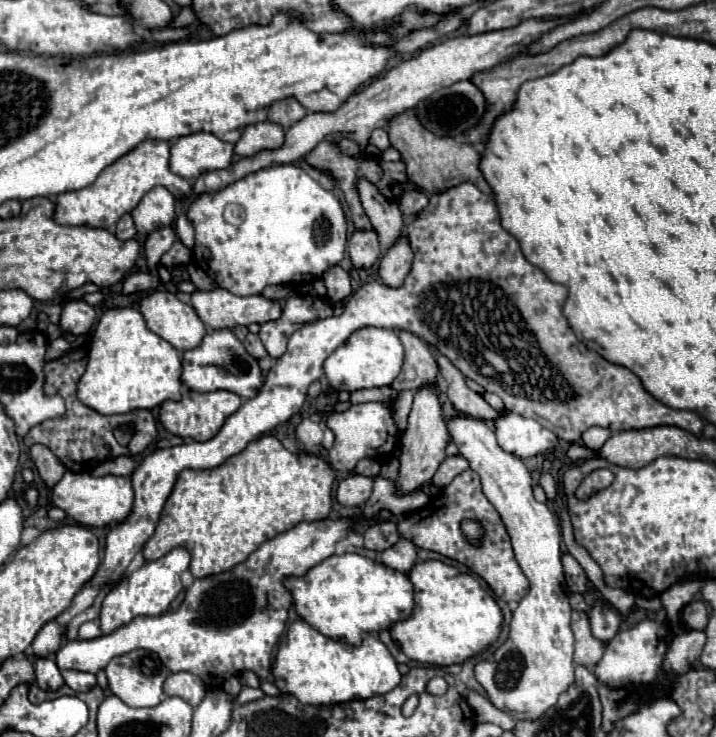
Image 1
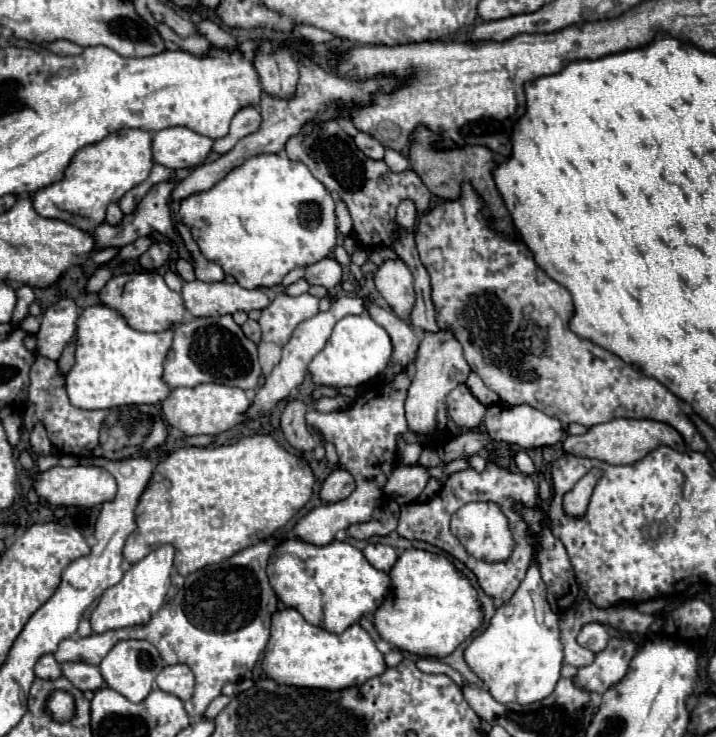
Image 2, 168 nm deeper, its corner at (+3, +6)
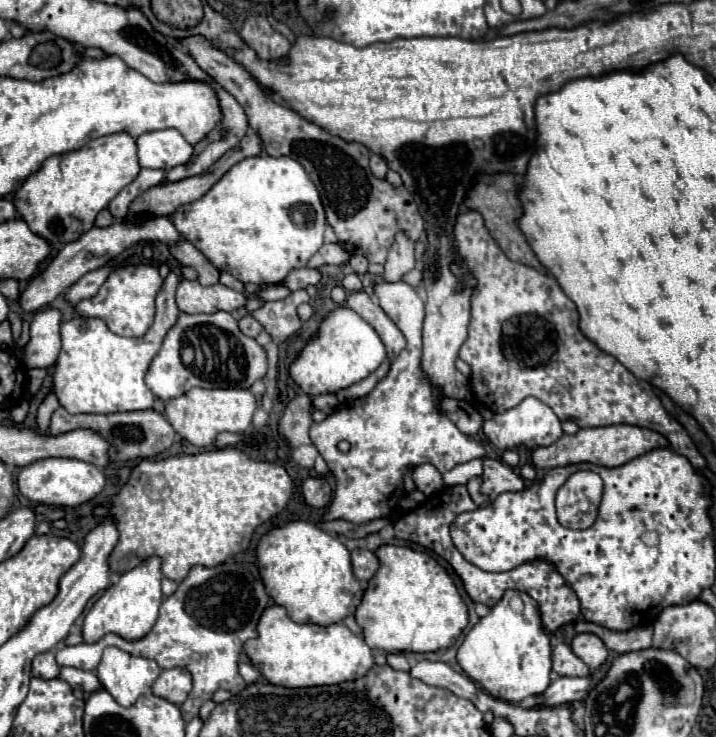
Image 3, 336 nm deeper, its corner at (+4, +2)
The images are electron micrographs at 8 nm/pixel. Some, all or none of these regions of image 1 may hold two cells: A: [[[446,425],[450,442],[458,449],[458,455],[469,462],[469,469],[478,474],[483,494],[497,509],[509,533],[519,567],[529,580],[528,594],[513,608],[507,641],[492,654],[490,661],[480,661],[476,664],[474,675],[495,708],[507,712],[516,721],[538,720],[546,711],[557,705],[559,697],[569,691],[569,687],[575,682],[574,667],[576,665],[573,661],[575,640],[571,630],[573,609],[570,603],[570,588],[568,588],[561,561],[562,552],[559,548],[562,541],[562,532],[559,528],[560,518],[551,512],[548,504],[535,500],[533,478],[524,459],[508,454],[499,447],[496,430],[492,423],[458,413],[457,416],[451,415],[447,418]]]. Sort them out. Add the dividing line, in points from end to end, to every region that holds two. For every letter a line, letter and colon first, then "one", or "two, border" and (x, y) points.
A: one

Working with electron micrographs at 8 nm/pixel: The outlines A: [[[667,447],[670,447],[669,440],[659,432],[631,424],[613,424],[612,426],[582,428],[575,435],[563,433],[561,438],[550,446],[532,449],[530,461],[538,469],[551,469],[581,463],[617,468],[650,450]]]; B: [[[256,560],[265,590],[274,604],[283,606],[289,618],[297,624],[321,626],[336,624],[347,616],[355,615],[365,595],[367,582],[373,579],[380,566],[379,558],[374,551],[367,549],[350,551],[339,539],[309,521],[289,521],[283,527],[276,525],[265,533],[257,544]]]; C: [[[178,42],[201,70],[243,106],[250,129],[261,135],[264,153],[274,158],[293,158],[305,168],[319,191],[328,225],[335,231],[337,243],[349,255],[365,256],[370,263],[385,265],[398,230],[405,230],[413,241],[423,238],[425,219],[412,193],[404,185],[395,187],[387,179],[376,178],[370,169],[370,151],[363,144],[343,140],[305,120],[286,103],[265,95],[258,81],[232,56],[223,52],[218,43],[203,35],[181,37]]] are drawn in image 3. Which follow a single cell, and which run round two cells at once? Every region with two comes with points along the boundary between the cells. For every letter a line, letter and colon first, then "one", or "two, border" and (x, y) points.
A: one
B: two, border (350, 551), (352, 571), (365, 585)
C: one

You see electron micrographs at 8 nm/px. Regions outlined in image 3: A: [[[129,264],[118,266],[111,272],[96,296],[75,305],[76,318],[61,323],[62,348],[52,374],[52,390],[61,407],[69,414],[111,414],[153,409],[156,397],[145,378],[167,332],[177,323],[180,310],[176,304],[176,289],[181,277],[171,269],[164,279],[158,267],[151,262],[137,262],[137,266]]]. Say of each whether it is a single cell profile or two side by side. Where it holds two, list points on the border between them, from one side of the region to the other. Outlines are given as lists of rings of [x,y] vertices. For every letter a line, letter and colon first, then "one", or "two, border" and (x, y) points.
A: two, border (164, 279), (155, 296), (153, 322), (143, 335), (119, 335), (100, 317), (78, 315)

